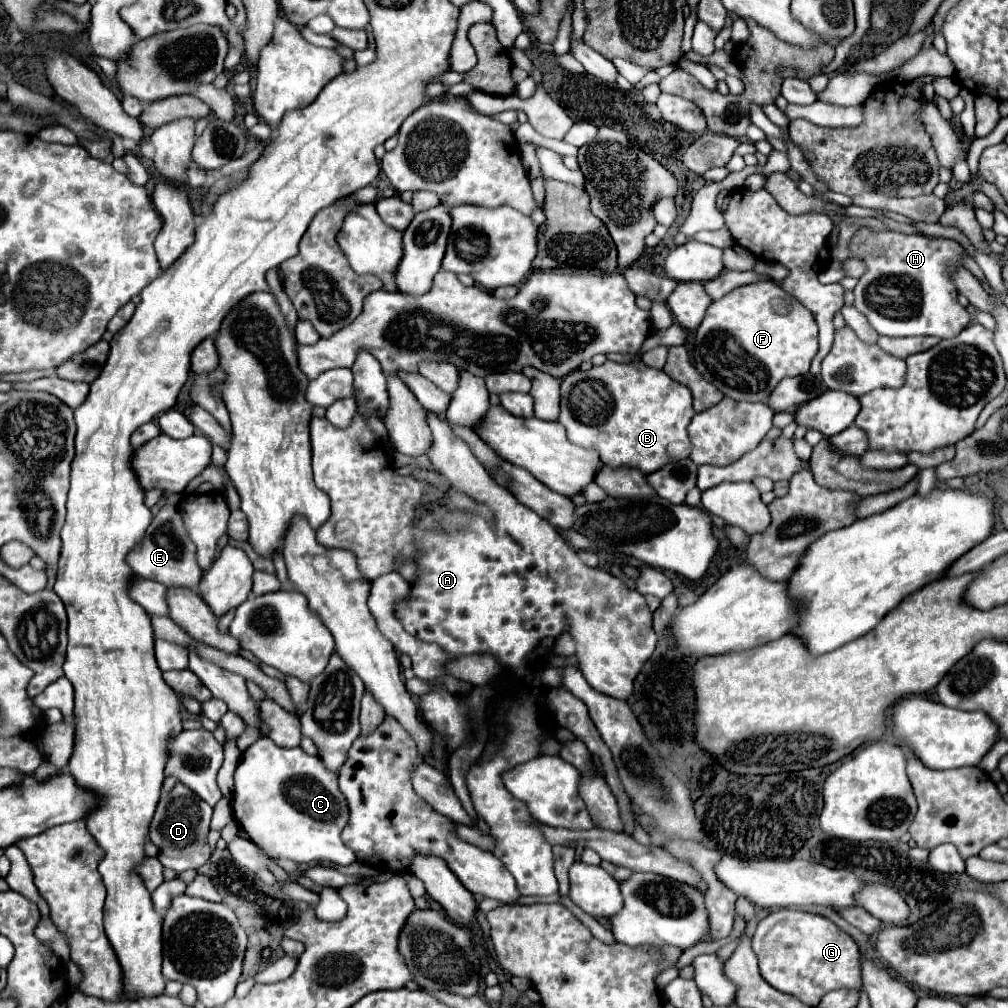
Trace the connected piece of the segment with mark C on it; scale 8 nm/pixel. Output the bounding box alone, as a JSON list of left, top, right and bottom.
[234,738,356,866]

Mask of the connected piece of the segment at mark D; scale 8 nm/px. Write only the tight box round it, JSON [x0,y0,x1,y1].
[148,784,212,872]

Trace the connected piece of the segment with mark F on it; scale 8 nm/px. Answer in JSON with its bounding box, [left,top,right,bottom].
[694,282,818,402]

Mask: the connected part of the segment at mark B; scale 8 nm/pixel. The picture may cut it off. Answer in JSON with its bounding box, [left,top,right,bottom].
[558,360,694,474]

